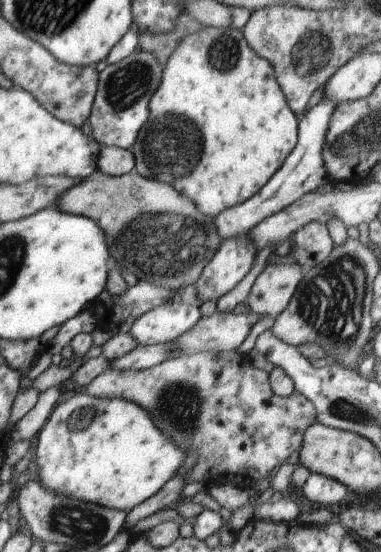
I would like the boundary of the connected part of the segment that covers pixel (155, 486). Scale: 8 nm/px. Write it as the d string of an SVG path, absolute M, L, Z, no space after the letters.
M75 394L53 409L35 438L33 472L45 490L96 504L116 511L129 511L159 492L163 484L175 476L187 458L187 450L179 448L167 434L153 426L151 416L136 402L122 397L107 400L89 394Z

